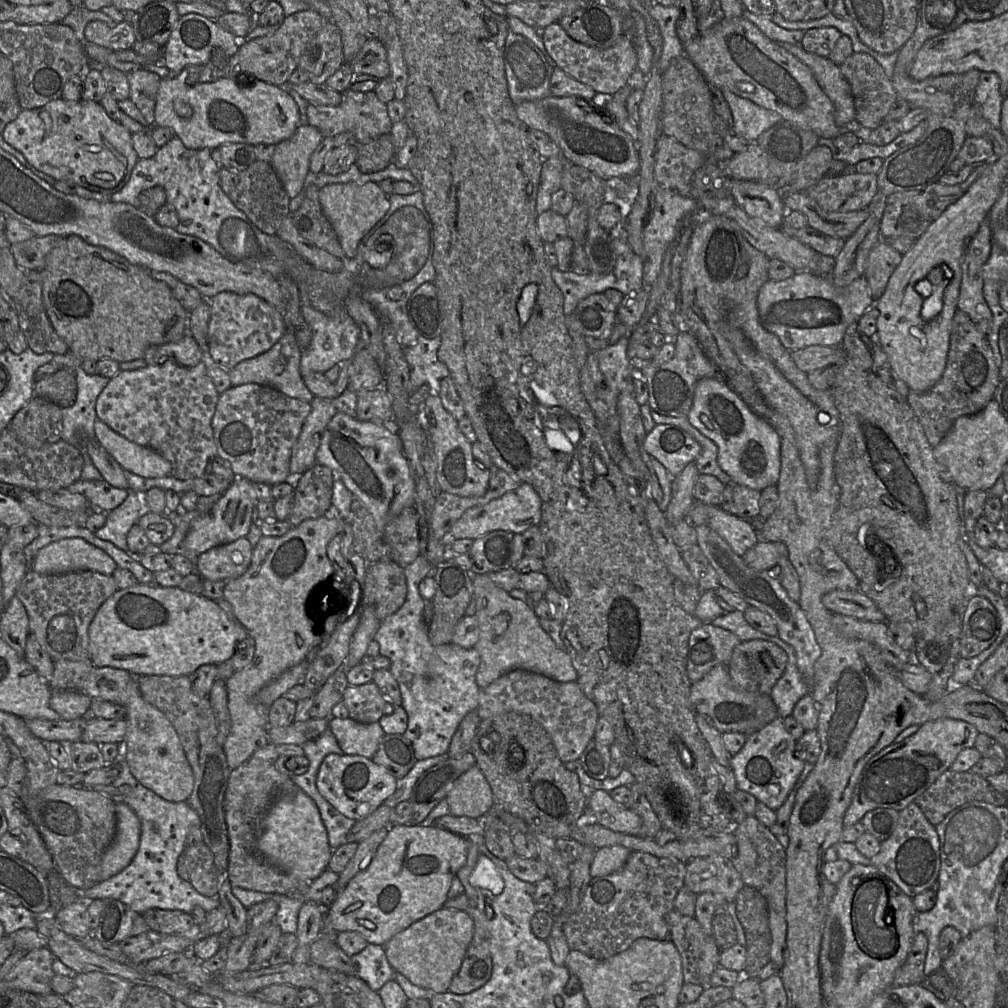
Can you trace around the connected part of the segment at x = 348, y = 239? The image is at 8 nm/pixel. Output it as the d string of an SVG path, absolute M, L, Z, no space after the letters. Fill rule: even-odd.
M374 182L325 185L319 190L319 202L349 259L356 256L361 239L385 216L390 207L388 196Z

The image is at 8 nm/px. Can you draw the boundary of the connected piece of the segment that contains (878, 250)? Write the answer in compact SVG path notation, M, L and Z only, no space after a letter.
M881 239L872 248L864 277L866 278L873 299L878 299L887 286L890 276L900 264L903 254Z

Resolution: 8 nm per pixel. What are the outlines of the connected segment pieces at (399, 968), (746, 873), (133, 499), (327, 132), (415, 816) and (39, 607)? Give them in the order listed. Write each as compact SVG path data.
M443 906L394 935L384 945L384 950L393 969L411 983L444 993L449 991L450 982L462 964L473 935L474 921L469 914Z
M747 815L737 822L733 819L732 834L737 841L737 855L732 864L746 886L758 890L767 900L768 921L771 933L770 959L777 966L784 963L786 945L786 852L776 836L755 816Z
M128 489L124 502L106 513L106 522L103 527L94 532L95 536L129 552L126 536L130 528L137 524L139 517L143 515L143 509L142 495Z
M349 88L341 94L342 100L338 106L314 104L307 106L308 125L317 128L323 138L349 132L356 137L359 144L363 144L391 132L393 123L388 115L387 104L380 101L374 91L359 92Z
M467 752L460 758L448 757L425 771L417 779L409 800L413 807L411 823L422 825L439 801L446 798L454 781L474 765L473 754Z
M91 570L62 574L26 572L16 597L24 605L31 635L55 660L85 661L89 656L89 626L100 606L118 590L112 575Z

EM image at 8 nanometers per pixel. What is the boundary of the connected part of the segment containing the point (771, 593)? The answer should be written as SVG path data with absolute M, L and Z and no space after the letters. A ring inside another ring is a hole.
M702 524L694 526L697 545L718 574L719 584L742 598L749 606L768 613L775 621L778 636L790 644L797 654L798 670L810 686L814 675L814 665L821 655L814 630L799 603L792 600L779 579L778 564L771 570L758 571L750 568L743 557L733 551L731 546L713 529Z

